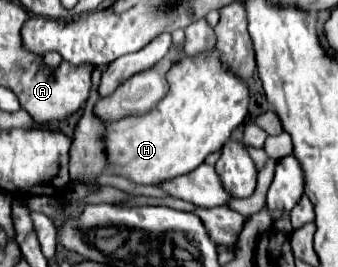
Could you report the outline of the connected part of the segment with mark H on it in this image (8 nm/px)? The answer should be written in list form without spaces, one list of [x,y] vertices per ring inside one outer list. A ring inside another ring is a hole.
[[[217,50],[209,54],[199,54],[195,58],[185,56],[179,64],[175,64],[167,72],[169,92],[167,96],[149,112],[141,116],[127,116],[117,122],[111,122],[103,130],[103,144],[107,162],[113,168],[115,176],[123,176],[135,184],[161,184],[173,180],[177,176],[189,174],[197,166],[205,162],[209,154],[221,150],[221,146],[229,140],[231,132],[243,124],[249,106],[249,88],[243,80],[233,76],[227,66],[221,64]]]

